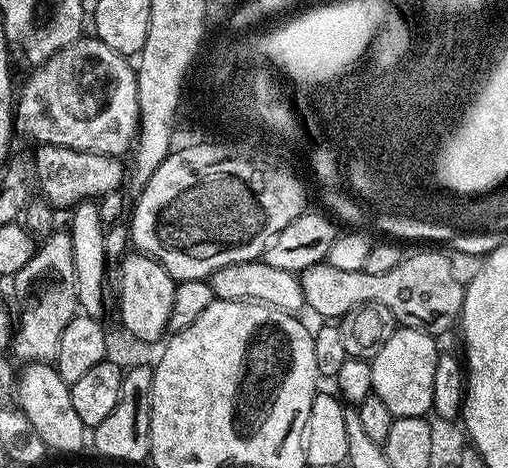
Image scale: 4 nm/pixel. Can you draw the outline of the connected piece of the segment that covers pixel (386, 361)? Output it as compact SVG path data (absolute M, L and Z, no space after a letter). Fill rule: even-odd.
M396 328L385 340L383 347L375 351L370 359L373 372L372 391L389 407L389 412L397 418L430 415L433 404L433 372L437 369L440 347L435 347L436 339L425 330Z

